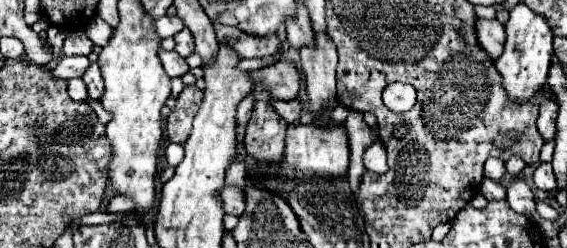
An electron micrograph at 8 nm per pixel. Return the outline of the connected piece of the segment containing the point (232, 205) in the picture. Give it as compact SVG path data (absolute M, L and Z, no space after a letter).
M223 185L223 189L217 195L225 207L225 213L229 215L241 215L241 211L245 209L245 199L243 199L243 191L239 187L233 185Z

